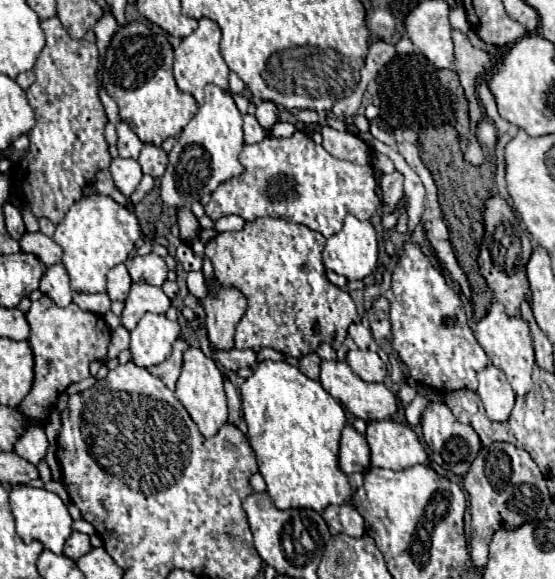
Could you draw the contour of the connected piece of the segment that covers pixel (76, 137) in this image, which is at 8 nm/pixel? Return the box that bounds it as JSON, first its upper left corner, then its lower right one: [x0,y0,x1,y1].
[18,17,112,225]

